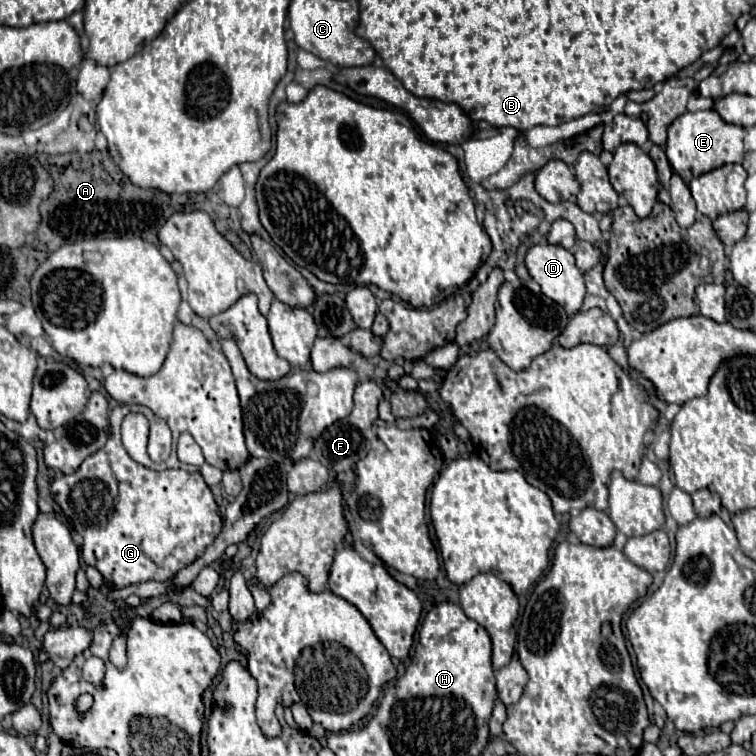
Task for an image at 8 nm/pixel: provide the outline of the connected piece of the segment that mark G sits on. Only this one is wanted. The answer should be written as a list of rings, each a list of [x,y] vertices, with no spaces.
[[[123,404],[111,410],[109,438],[105,446],[85,458],[73,474],[61,474],[51,482],[51,490],[59,506],[67,514],[73,528],[83,536],[81,552],[85,564],[91,564],[101,572],[107,590],[125,588],[149,580],[165,582],[173,578],[181,566],[191,564],[205,550],[205,546],[215,540],[223,526],[219,506],[201,474],[191,474],[185,470],[157,472],[129,458],[121,444],[121,422],[129,412],[135,412],[135,404]]]

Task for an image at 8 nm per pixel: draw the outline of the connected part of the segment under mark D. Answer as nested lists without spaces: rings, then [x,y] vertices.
[[[537,244],[533,248],[527,250],[525,254],[525,264],[529,268],[529,274],[533,276],[533,280],[541,286],[541,292],[555,300],[557,304],[561,304],[565,308],[567,314],[575,314],[581,310],[583,298],[587,294],[585,288],[585,278],[583,272],[575,266],[575,258],[569,250],[565,250],[563,246],[551,246],[551,244]]]

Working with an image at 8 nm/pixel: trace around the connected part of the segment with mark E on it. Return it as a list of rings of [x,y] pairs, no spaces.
[[[713,110],[685,112],[667,126],[665,154],[673,170],[689,184],[693,178],[699,178],[701,174],[707,174],[725,164],[735,164],[735,162],[741,164],[745,156],[743,138],[745,138],[745,128],[723,122],[721,116]]]

